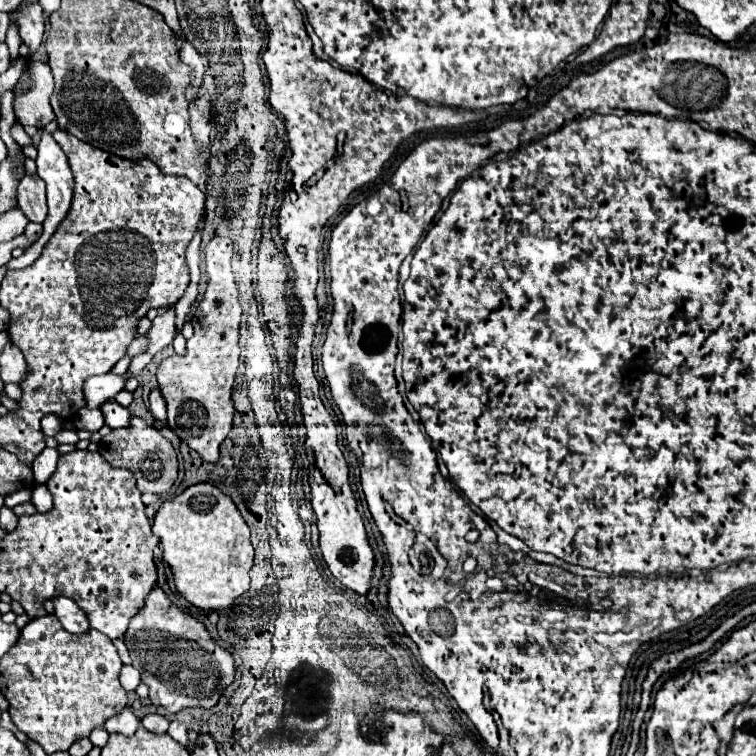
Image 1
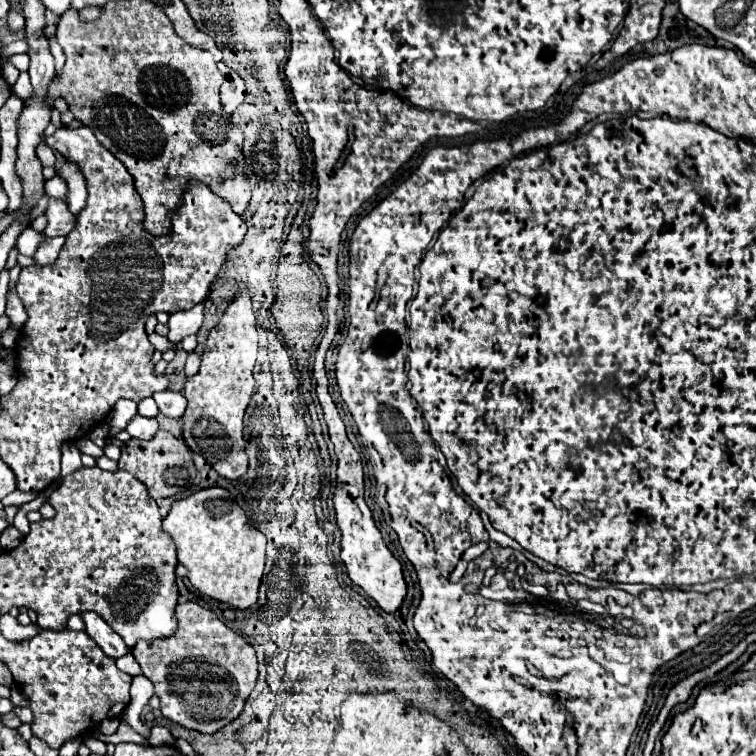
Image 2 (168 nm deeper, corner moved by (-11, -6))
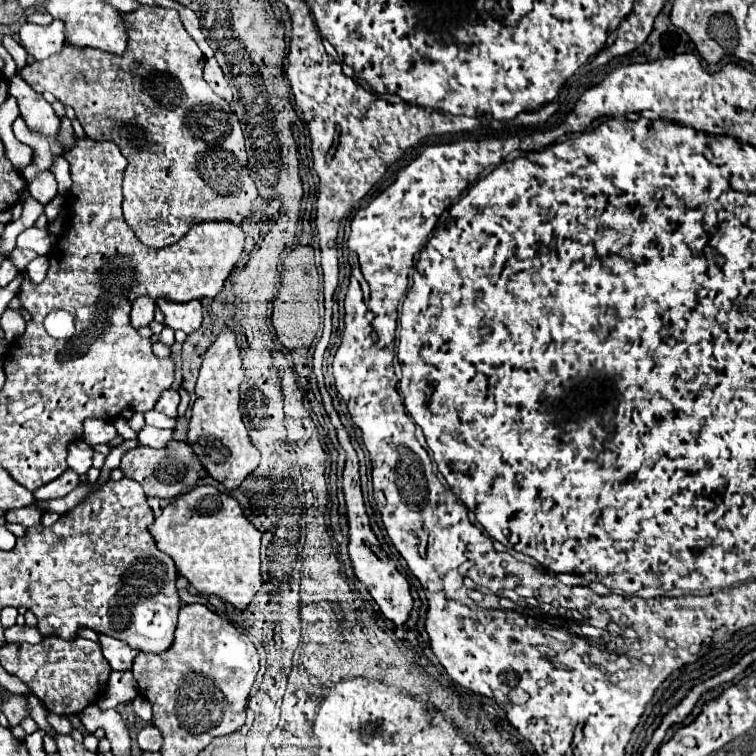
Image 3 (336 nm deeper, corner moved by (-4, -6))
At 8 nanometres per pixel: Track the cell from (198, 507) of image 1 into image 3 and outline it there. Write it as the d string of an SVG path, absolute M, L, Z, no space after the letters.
M197 486L173 498L149 526L149 532L157 548L173 558L179 574L185 576L197 592L213 594L245 610L261 588L261 532L243 516L239 502L215 486Z

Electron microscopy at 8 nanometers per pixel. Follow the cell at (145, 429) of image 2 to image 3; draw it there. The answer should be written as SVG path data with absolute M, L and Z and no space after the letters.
M143 426L137 432L137 438L139 438L139 442L143 446L163 448L171 440L171 434L173 434L173 430L161 430L161 428L153 428L153 426Z

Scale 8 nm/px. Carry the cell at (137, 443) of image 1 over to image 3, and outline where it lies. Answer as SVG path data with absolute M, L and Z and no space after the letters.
M169 442L169 446L153 450L149 446L137 444L133 450L129 450L121 460L121 470L127 478L137 480L147 496L157 498L177 498L179 494L191 490L199 480L201 462L195 458L191 448L185 442Z

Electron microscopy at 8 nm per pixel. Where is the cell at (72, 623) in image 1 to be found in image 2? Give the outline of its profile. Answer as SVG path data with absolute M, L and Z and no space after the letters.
M82 614L82 620L86 624L86 632L90 634L90 638L96 640L96 644L104 650L106 656L116 660L128 654L128 648L122 642L122 638L98 614Z

